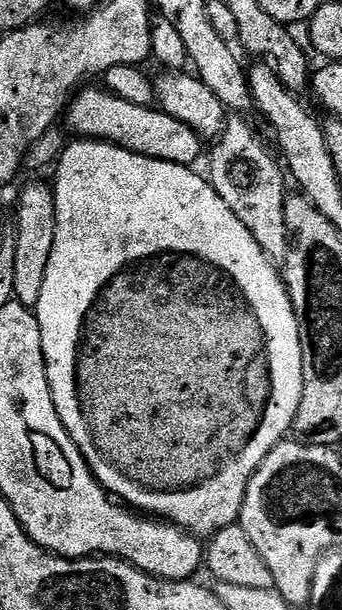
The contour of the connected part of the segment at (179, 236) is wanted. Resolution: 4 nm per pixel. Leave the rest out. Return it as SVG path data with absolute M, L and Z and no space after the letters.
M83 139L75 142L79 143L68 142L64 146L63 154L59 156L57 166L54 168L54 171L56 171L53 190L55 192L55 204L57 205L57 229L53 241L53 253L49 257L49 269L45 269L45 285L41 285L41 297L37 301L35 308L33 308L36 317L39 318L41 345L43 346L43 356L47 366L53 405L57 409L69 437L73 437L77 449L85 457L91 472L95 474L95 480L105 488L108 495L122 501L128 508L150 513L163 521L170 521L176 527L182 527L188 533L194 533L199 537L204 537L203 535L211 537L216 531L234 524L238 520L239 510L243 507L247 486L253 477L253 473L257 473L261 461L265 461L265 457L269 457L271 450L288 438L289 432L295 426L297 409L301 405L301 393L303 392L303 354L301 353L301 337L299 336L297 317L291 304L291 294L287 292L287 285L280 268L279 271L275 268L278 266L263 252L261 245L257 245L253 233L249 233L249 229L245 229L245 225L241 225L241 221L237 221L233 209L229 209L229 205L225 205L225 201L221 201L221 197L212 189L210 182L204 176L202 179L195 172L195 169L182 167L169 161L150 159L144 155L127 151L123 147L117 147L114 143L104 143L93 139Z

